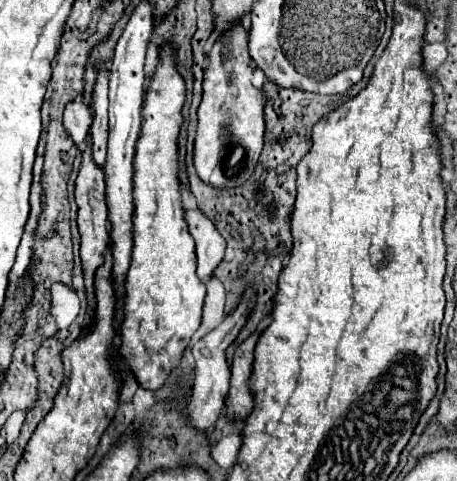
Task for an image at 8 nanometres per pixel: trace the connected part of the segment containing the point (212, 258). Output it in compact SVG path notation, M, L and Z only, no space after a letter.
M184 209L186 213L186 223L188 231L196 241L196 257L198 257L198 277L200 279L210 279L212 271L218 267L218 263L224 257L226 241L224 237L216 231L210 219L198 209Z

